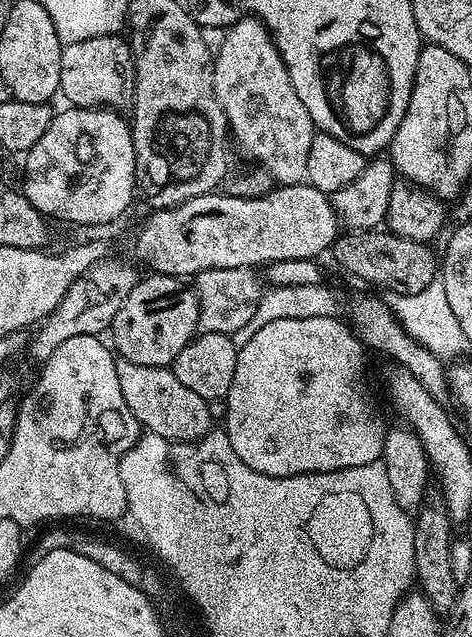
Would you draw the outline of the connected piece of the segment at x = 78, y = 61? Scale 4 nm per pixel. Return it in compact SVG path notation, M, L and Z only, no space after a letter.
M101 35L97 39L81 39L81 43L69 43L61 51L61 83L59 93L68 106L76 109L113 109L127 111L135 103L135 57L130 44L119 35Z

